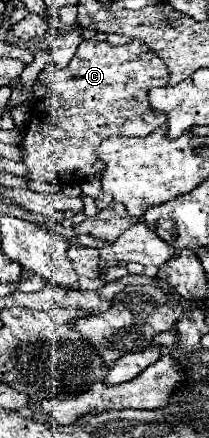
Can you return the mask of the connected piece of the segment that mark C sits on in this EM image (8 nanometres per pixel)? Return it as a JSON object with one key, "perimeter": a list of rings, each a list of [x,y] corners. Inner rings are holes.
{"perimeter":[[[132,39],[122,47],[110,47],[106,41],[82,41],[76,49],[76,55],[68,63],[68,67],[56,71],[46,69],[42,79],[48,85],[48,95],[32,105],[30,121],[26,125],[24,137],[18,143],[22,153],[22,163],[26,165],[28,173],[26,179],[30,181],[60,181],[60,183],[80,183],[90,175],[102,171],[102,165],[96,161],[96,149],[102,139],[124,135],[124,137],[144,137],[154,129],[164,125],[164,113],[152,111],[148,107],[148,91],[152,87],[168,85],[168,69],[158,55],[148,49],[142,41]]]}

